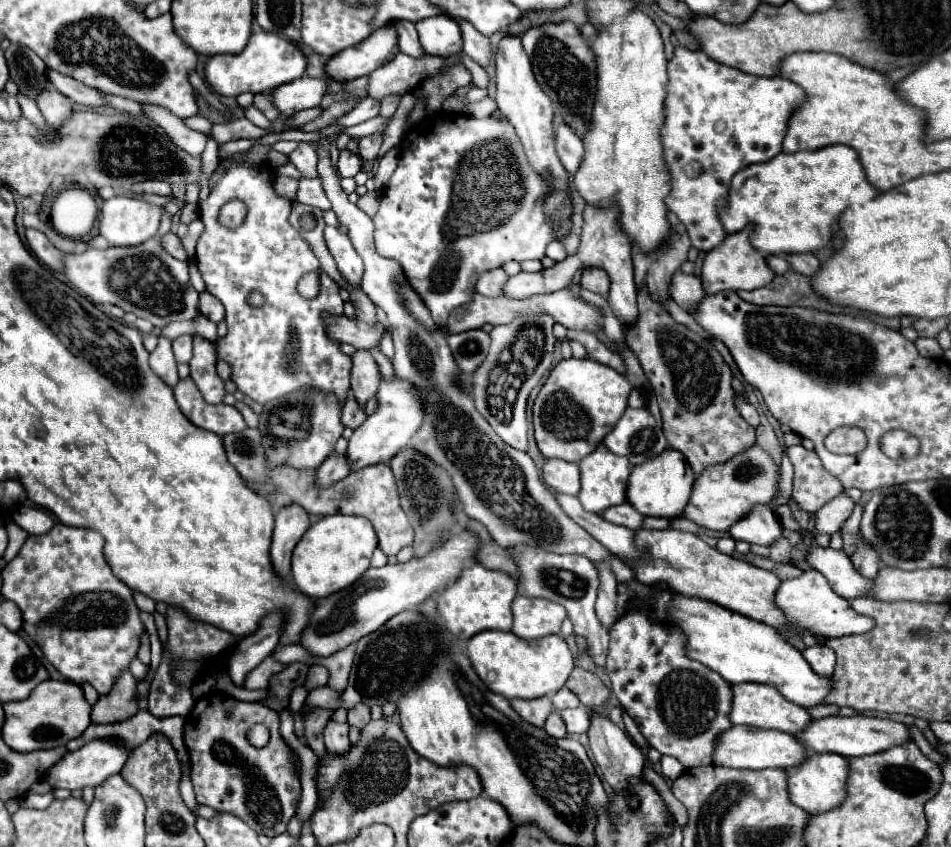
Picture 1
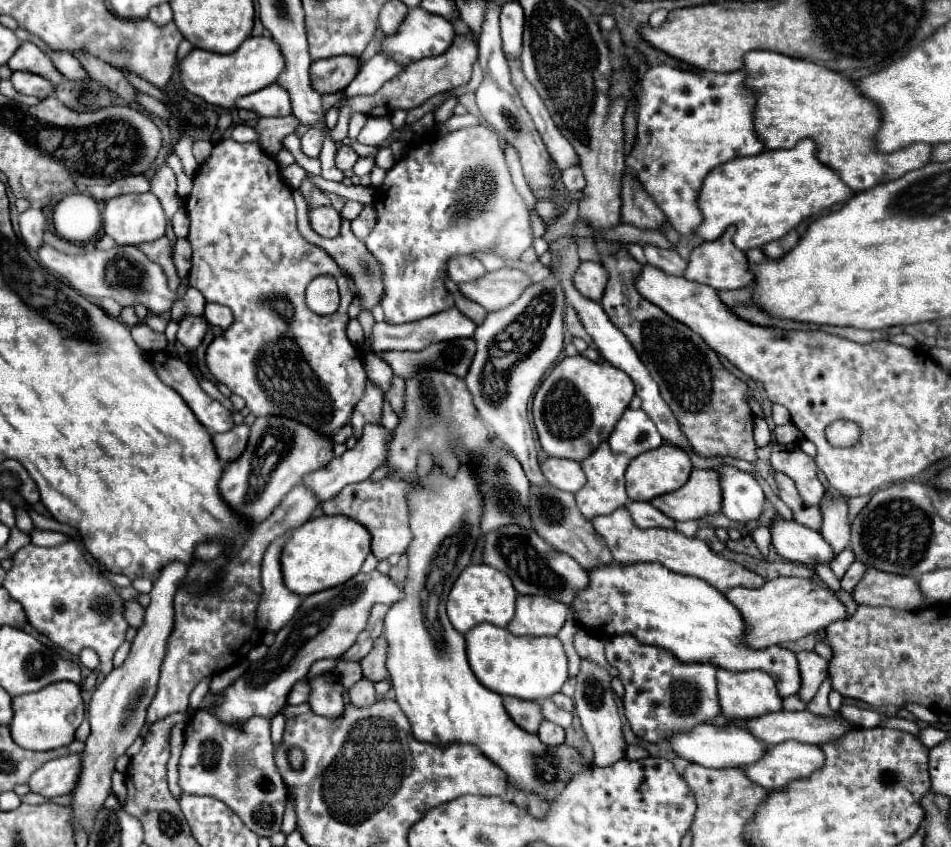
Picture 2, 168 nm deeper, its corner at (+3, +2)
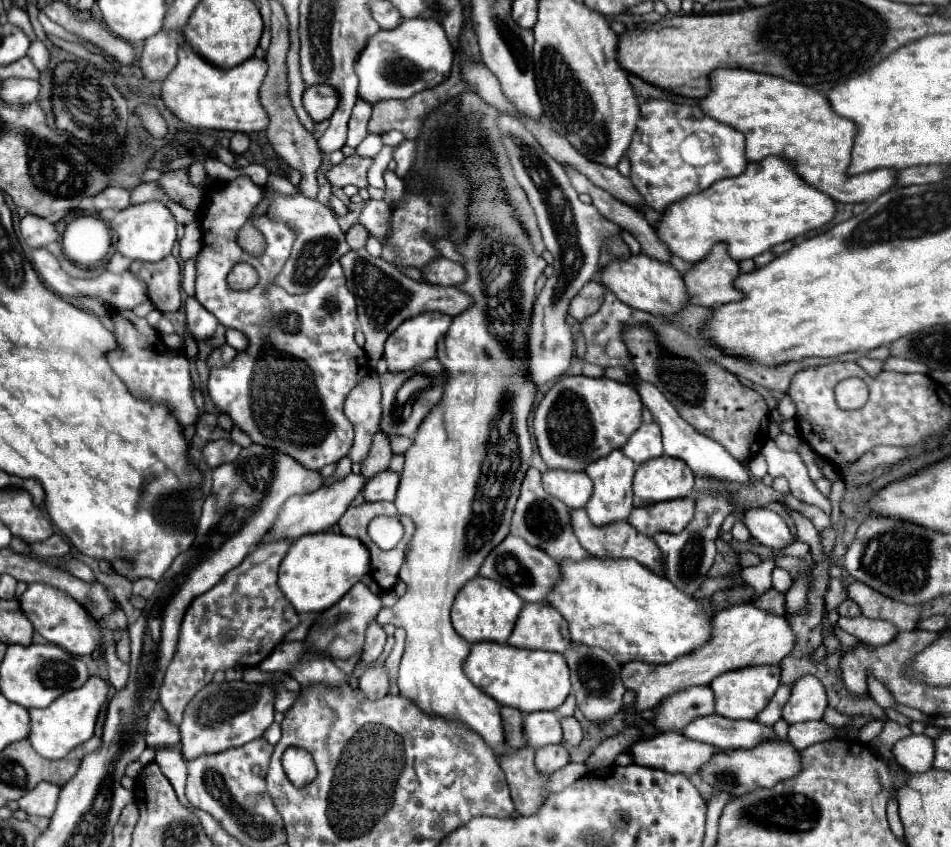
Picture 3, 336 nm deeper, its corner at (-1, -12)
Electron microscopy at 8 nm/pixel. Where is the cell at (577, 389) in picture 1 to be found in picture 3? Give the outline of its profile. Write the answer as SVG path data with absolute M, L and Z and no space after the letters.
M563 376L535 410L533 432L541 458L549 468L561 468L563 464L567 470L585 470L587 464L627 444L631 434L641 426L641 410L641 396L629 384L609 378Z

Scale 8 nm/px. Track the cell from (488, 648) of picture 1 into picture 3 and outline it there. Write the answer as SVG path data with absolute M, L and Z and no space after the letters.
M477 642L465 660L467 678L493 700L503 706L517 708L519 712L557 710L571 692L569 668L563 654L547 650L519 650L509 644Z

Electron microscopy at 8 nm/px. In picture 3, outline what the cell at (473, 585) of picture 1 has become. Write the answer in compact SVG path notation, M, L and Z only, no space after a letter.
M475 576L457 592L451 608L451 622L453 622L453 628L471 644L473 642L505 644L513 632L513 626L521 608L523 608L523 600L519 600L519 596L511 592L511 588L499 584L497 580Z

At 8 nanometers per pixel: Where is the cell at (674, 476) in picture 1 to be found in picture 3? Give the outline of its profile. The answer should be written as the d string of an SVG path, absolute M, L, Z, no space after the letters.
M659 456L655 460L647 460L635 472L633 480L633 504L647 506L655 502L685 498L693 492L695 474L683 460L675 460L671 456Z

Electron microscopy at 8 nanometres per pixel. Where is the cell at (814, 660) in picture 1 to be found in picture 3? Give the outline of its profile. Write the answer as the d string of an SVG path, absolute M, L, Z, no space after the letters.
M803 676L793 684L791 698L783 706L783 720L787 724L821 720L827 708L827 696L823 684L815 676Z

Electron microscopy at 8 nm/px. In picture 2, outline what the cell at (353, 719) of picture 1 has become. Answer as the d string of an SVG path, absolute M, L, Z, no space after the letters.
M361 678L351 690L349 690L349 700L353 706L371 706L377 698L375 698L375 688L373 682L369 678Z

